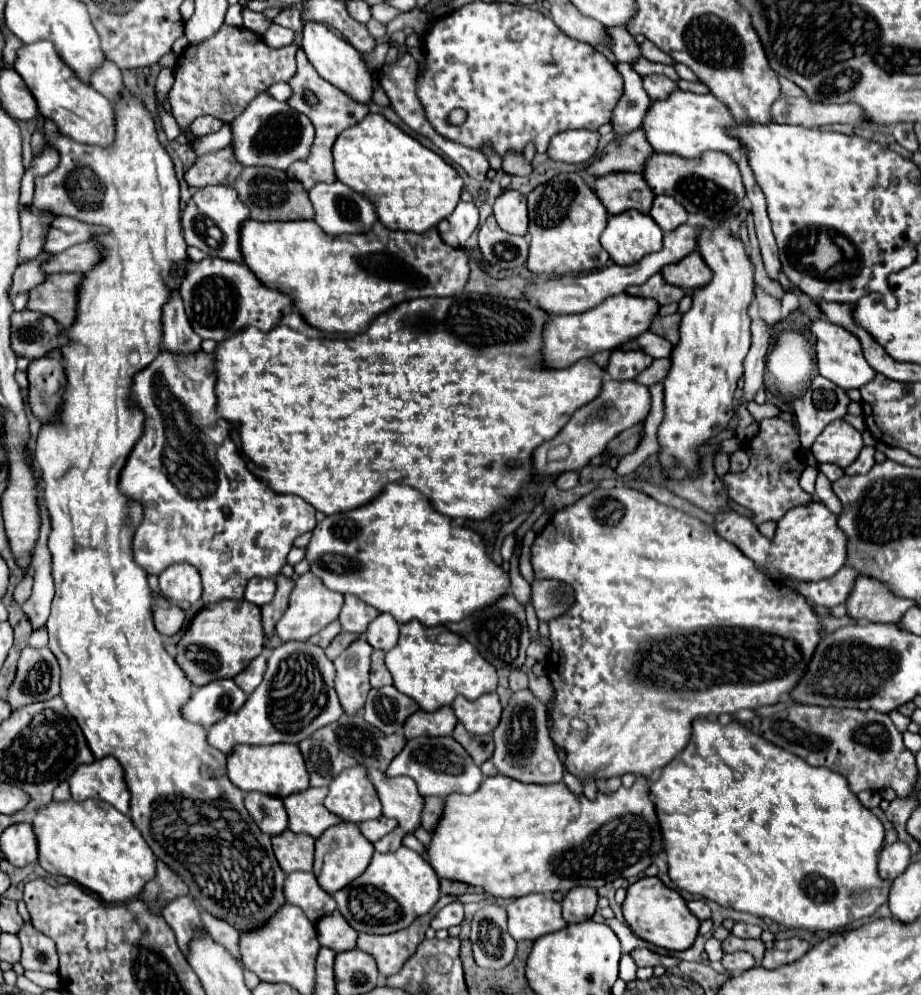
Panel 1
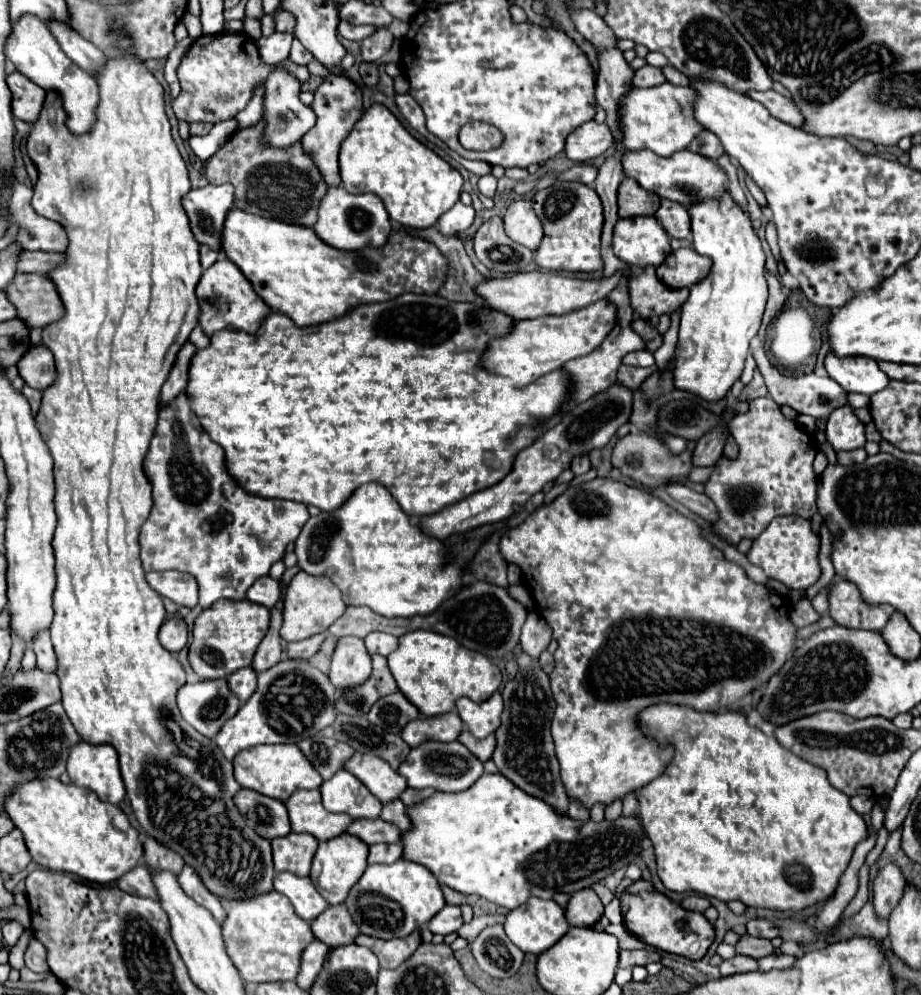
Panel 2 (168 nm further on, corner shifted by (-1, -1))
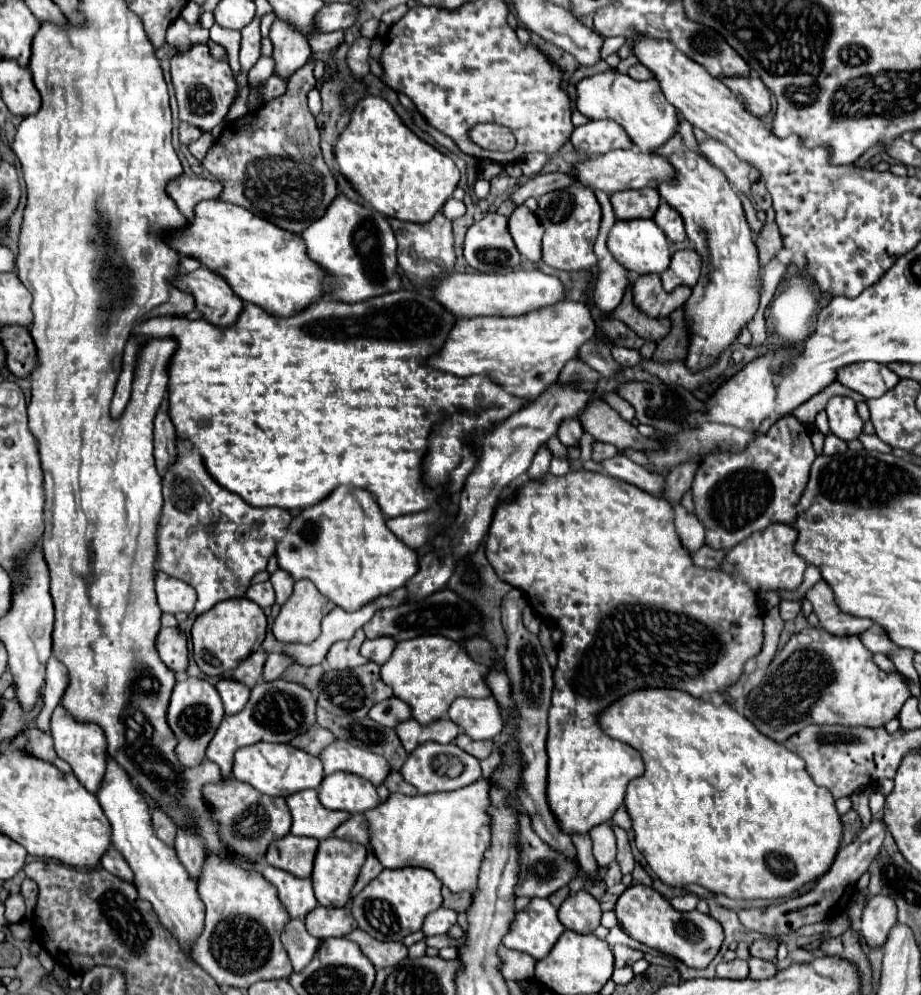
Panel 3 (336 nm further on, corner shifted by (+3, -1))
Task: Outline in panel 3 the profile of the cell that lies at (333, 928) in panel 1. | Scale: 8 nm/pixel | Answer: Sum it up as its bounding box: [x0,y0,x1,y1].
[304,905,356,939]

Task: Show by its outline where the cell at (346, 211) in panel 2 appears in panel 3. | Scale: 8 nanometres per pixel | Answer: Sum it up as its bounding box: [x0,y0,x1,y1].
[302,193,400,303]

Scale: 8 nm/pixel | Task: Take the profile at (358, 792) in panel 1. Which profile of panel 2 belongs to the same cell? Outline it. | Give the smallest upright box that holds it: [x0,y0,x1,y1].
[322,771,382,819]

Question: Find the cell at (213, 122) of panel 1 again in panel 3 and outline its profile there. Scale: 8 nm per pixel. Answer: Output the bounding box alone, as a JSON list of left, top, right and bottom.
[180,123,202,145]

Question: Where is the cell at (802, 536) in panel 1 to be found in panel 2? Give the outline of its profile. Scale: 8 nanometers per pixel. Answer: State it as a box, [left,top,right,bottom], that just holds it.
[746,515,820,591]

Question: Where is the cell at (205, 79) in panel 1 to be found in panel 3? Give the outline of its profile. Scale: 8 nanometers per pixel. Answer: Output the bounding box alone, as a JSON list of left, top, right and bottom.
[170,43,236,131]

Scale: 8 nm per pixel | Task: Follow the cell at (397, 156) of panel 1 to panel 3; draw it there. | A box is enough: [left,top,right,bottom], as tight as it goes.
[334,97,460,223]

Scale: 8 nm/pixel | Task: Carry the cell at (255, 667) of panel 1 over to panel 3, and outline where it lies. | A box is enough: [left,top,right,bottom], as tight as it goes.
[216,677,250,715]

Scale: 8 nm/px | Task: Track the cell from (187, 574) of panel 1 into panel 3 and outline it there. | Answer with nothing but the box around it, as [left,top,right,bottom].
[154,573,196,613]

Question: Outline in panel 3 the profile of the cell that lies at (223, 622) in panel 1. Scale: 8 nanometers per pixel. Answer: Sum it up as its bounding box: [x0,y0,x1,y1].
[192,597,266,677]

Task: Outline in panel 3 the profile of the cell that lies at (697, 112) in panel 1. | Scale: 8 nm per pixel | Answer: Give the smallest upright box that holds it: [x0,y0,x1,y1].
[576,71,680,153]

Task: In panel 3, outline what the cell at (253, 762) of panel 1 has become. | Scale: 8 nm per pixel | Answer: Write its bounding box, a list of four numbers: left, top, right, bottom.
[232,743,324,797]

